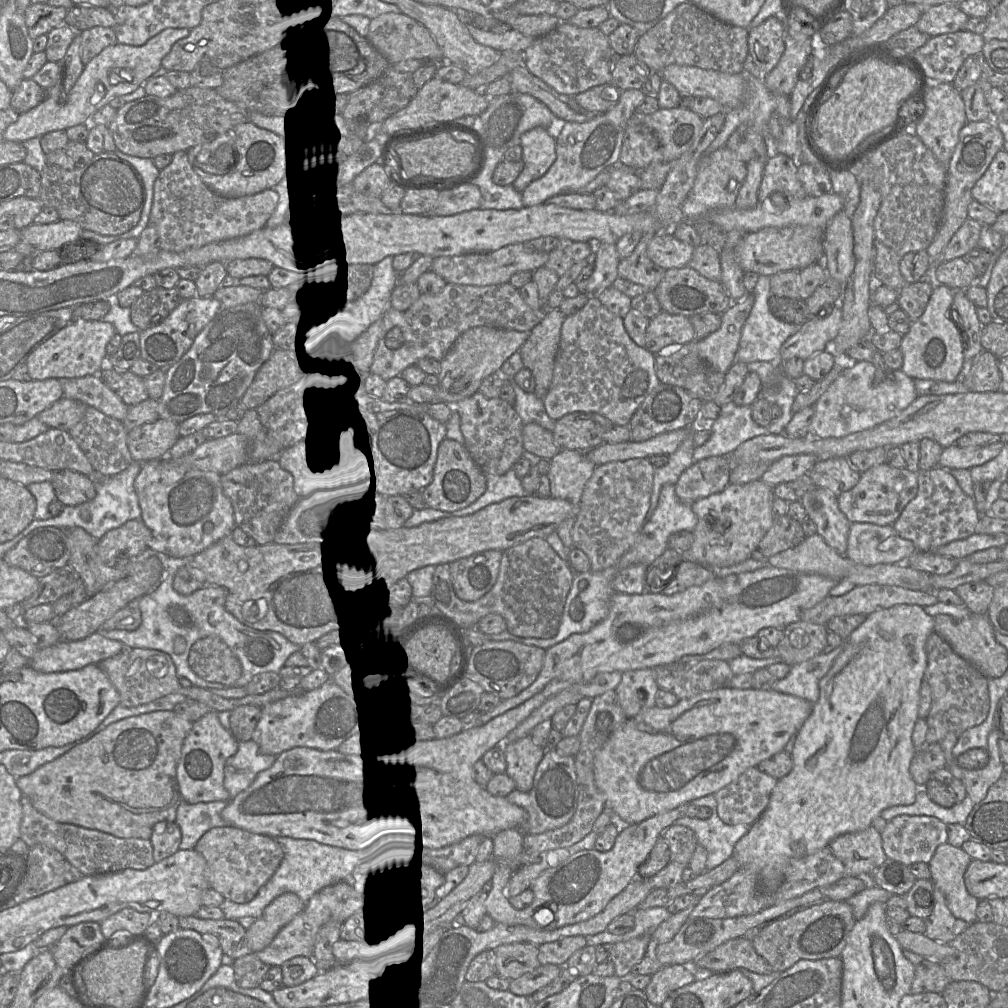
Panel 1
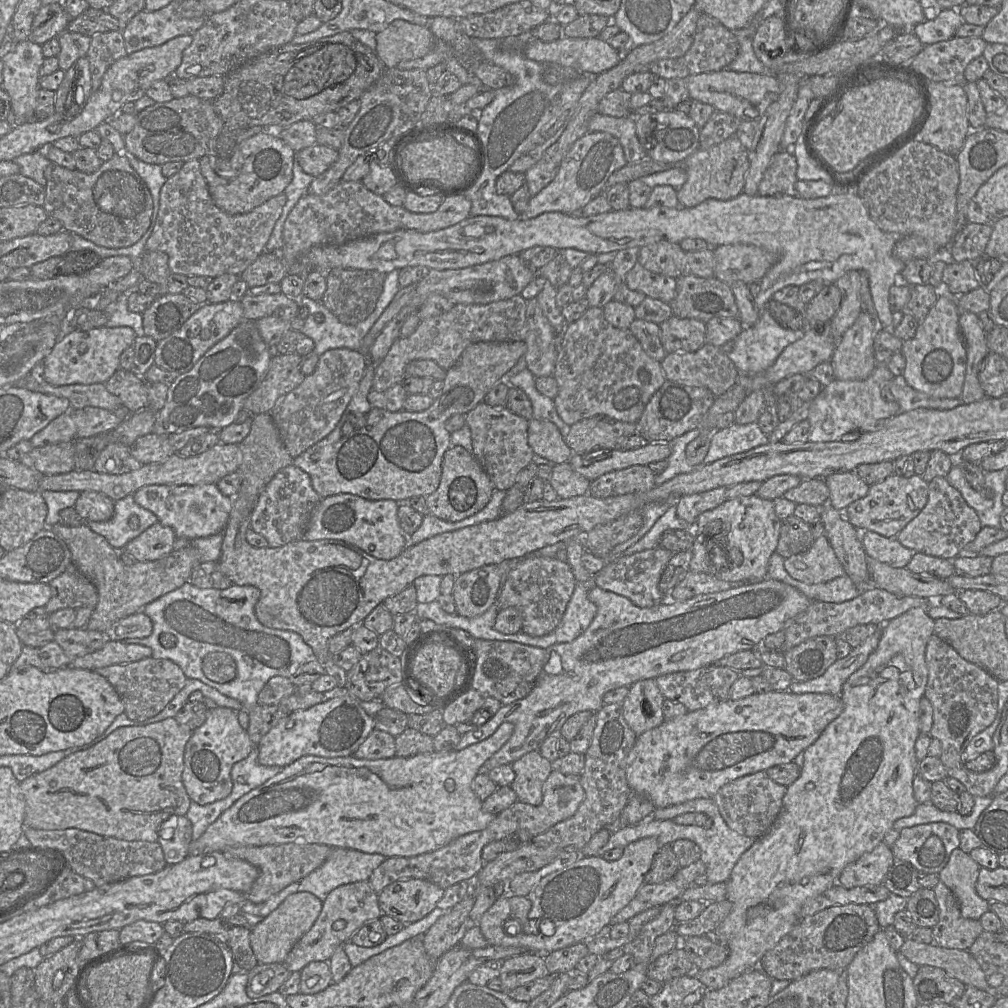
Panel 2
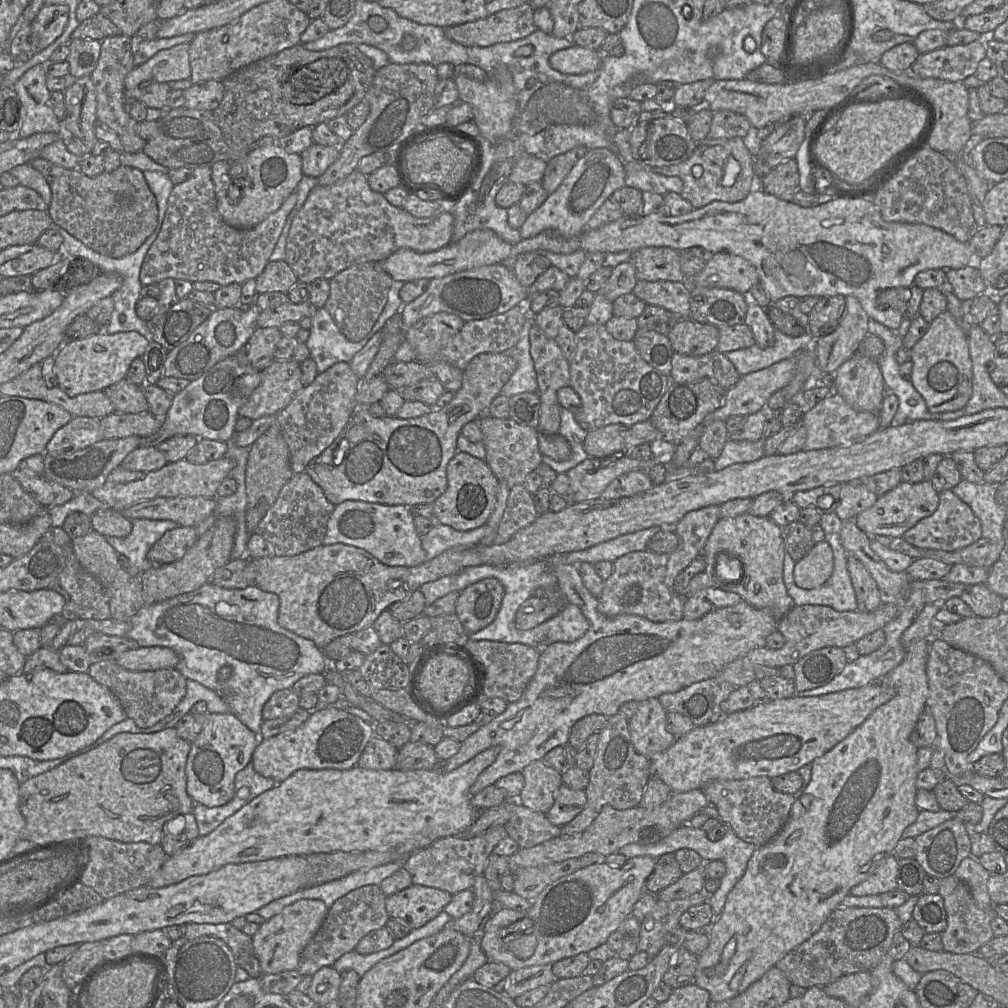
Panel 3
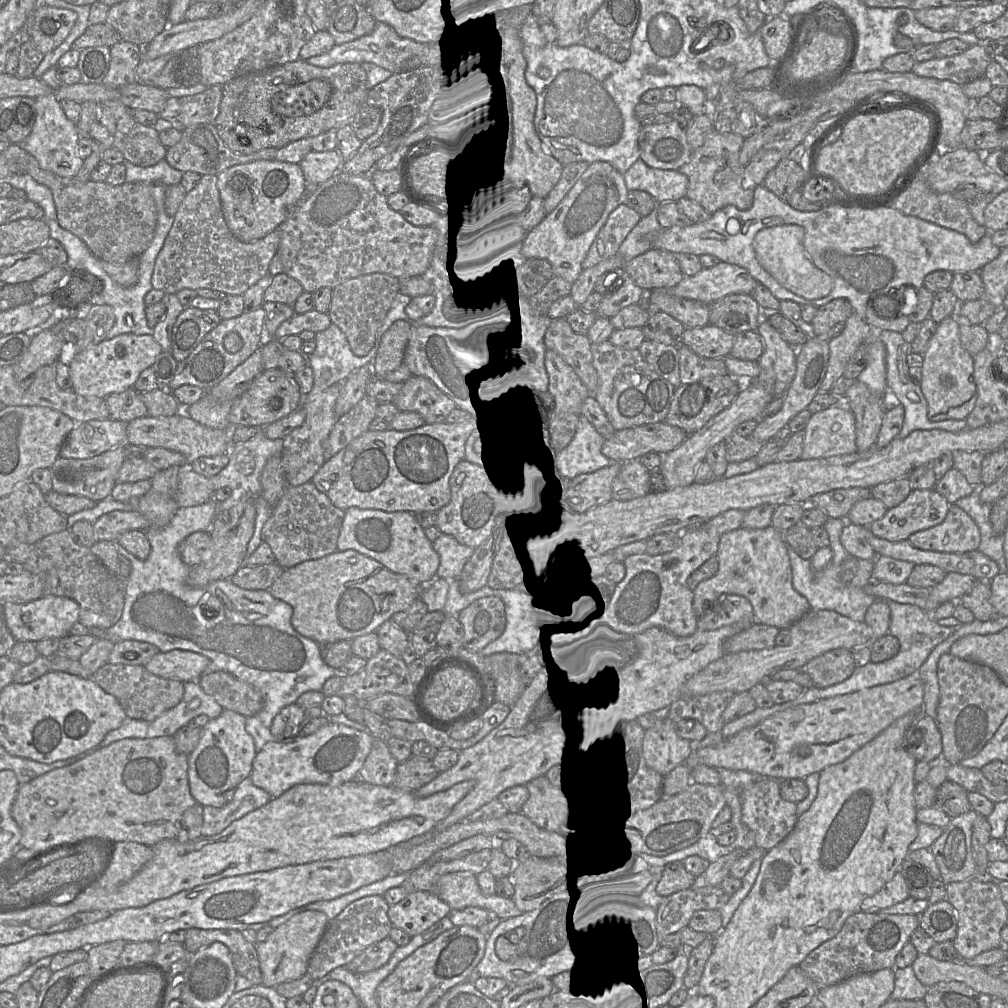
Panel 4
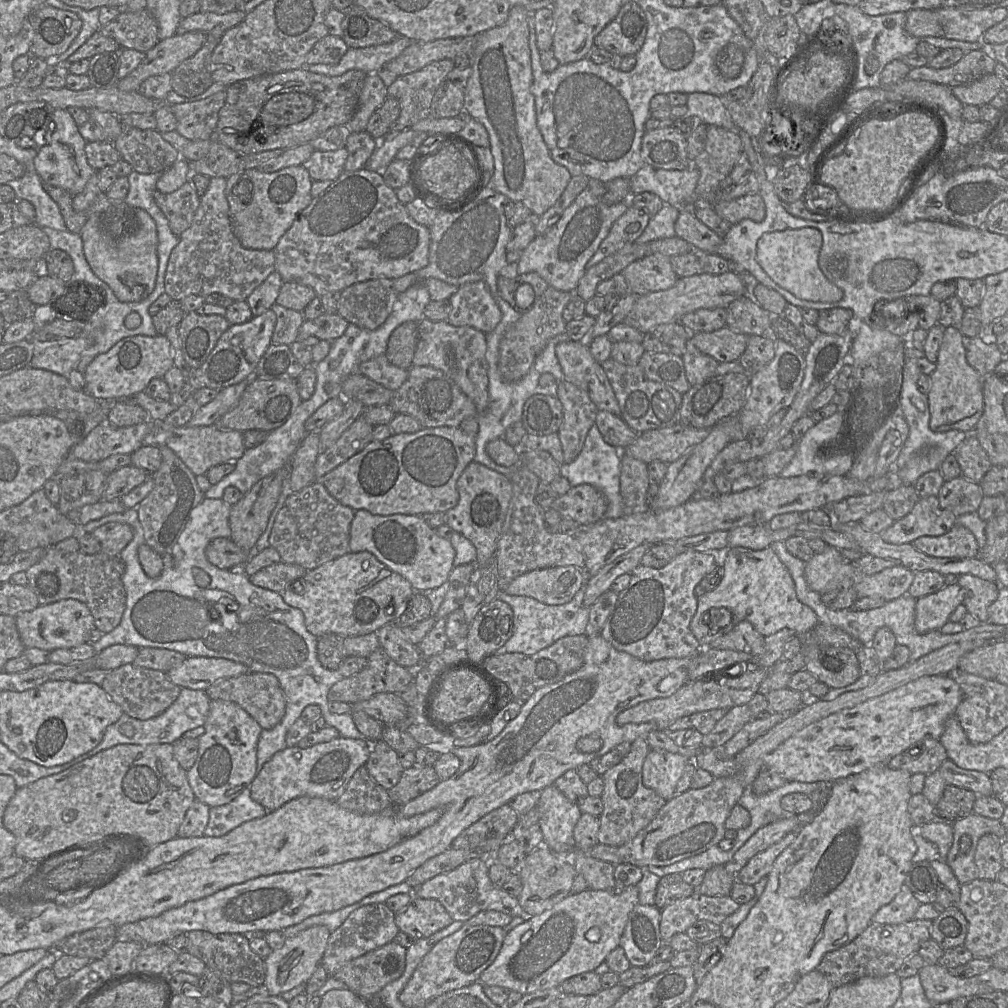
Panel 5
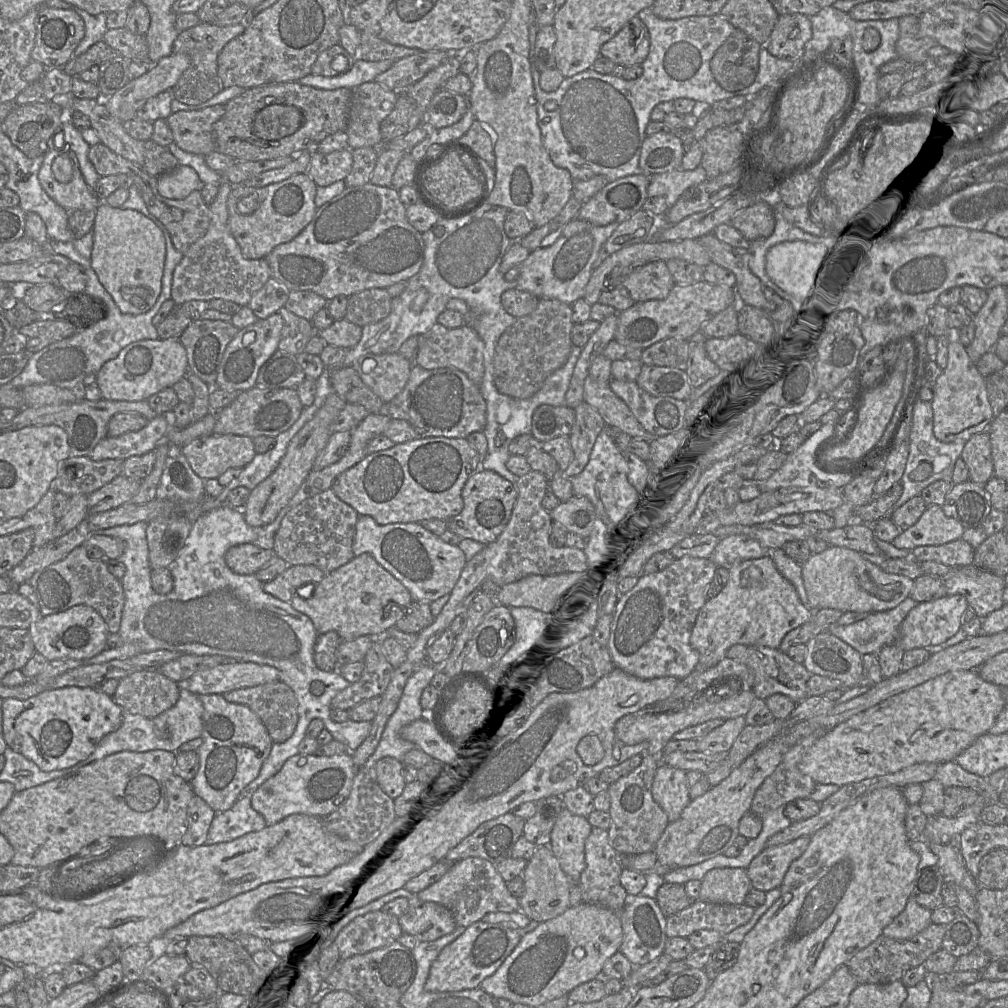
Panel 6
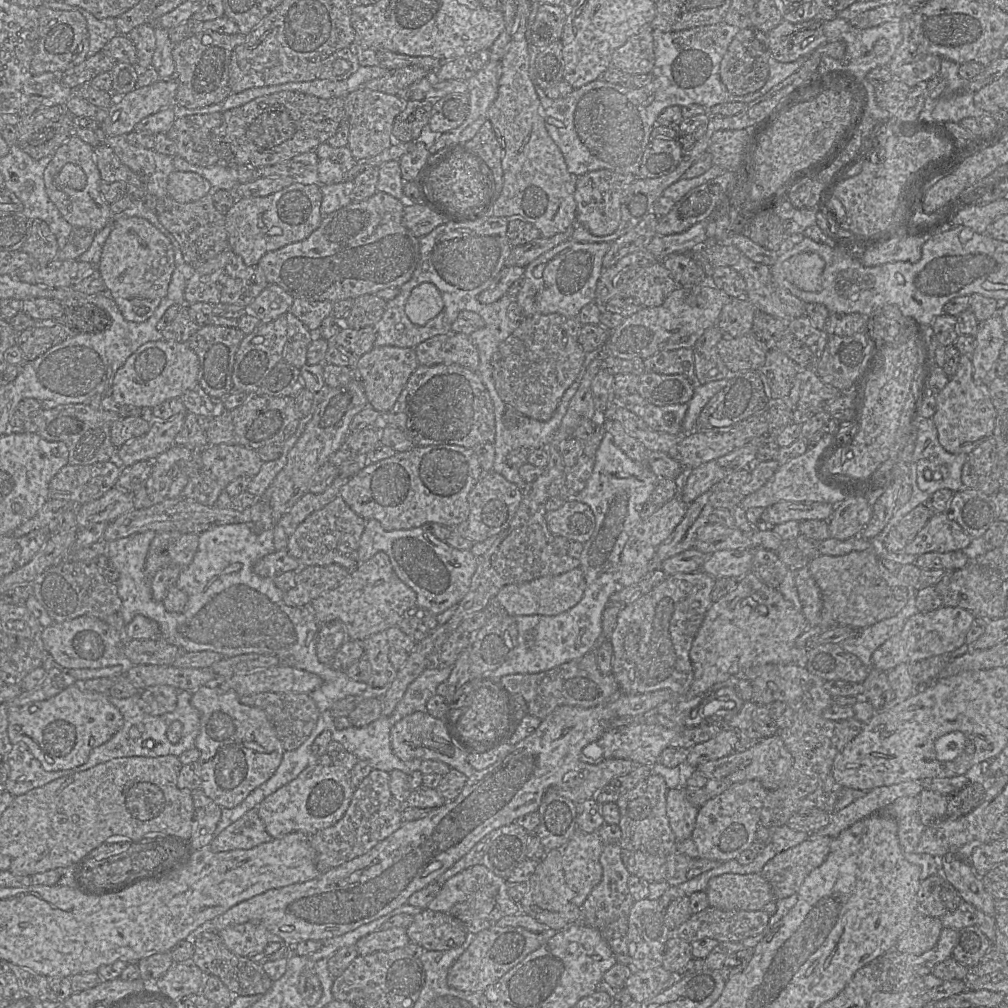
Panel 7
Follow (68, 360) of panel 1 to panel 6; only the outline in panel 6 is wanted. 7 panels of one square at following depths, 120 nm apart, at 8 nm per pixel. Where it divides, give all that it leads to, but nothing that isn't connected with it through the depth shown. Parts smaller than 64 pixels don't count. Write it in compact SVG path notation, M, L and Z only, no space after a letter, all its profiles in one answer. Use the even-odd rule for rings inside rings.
M176 338L140 340L124 347L118 356L107 361L95 382L103 399L116 401L148 400L161 390L173 387L189 371L187 352Z

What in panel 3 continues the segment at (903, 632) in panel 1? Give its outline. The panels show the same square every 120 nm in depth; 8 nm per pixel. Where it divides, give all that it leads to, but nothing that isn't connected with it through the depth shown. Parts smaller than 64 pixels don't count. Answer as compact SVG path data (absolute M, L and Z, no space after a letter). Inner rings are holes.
M941 604L924 605L911 626L904 631L901 642L905 651L905 657L903 661L886 674L881 681L895 689L895 696L878 707L860 726L835 745L831 750L812 761L810 764L812 773L811 780L806 787L804 787L801 794L796 797L788 821L771 841L756 848L747 863L744 875L729 892L722 913L718 918L716 917L711 926L705 930L709 936L709 946L699 956L694 983L698 987L709 992L711 1001L722 1002L741 994L752 983L759 980L769 969L774 967L777 961L783 958L788 952L802 944L817 932L831 912L834 911L841 901L850 894L851 889L867 879L887 856L894 854L894 848L897 842L902 838L904 829L914 823L917 819L919 809L915 804L915 797L917 792L916 779L918 776L918 769L916 766L918 748L911 742L910 735L917 724L919 716L926 705L929 696L926 672L927 658L931 638L938 638L938 627L941 627L935 625L935 615L940 609Z

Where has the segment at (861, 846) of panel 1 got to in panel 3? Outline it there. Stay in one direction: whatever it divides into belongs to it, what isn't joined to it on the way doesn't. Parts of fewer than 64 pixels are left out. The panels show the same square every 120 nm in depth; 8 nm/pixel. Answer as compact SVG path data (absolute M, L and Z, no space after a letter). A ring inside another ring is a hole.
M892 854L887 856L870 876L854 886L850 894L866 896L897 890L898 858Z

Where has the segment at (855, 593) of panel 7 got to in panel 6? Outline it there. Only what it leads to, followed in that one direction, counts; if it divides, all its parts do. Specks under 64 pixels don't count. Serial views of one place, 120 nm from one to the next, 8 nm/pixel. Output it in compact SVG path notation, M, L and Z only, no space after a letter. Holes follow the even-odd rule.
M828 546L826 550L811 554L801 565L802 579L811 610L823 608L841 612L875 613L897 607L910 596L914 581L891 574L864 559L860 552L845 547Z

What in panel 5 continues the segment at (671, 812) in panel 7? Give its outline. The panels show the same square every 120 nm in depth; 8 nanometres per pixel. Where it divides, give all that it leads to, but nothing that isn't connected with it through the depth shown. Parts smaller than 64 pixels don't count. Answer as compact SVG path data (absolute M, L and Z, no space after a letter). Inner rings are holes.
M650 749L642 768L644 785L664 800L676 795L676 786L690 760L678 753Z

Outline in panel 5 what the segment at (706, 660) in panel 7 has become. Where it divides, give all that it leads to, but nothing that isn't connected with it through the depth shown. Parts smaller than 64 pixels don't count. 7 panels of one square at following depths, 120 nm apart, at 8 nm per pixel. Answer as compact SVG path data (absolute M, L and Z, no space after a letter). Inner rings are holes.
M770 546L763 550L751 550L743 547L728 548L721 557L723 578L714 590L698 596L697 610L690 623L690 629L701 644L701 647L710 648L709 644L712 640L729 632L733 628L733 619L734 625L741 621L750 622L764 637L775 634L783 628L790 629L799 636L806 636L819 624L815 612L798 599L794 581L789 571ZM712 608L728 609L732 614L732 622L723 628L713 627L715 620L712 615L709 614L704 617L704 613Z

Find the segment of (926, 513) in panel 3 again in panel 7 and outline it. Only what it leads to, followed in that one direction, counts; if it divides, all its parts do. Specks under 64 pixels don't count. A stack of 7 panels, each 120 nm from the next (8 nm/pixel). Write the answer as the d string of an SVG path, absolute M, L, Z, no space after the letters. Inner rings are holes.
M946 513L933 514L916 537L906 544L904 553L919 556L929 552L948 553L964 551L970 545L971 540L972 538L969 534L958 523L950 520Z

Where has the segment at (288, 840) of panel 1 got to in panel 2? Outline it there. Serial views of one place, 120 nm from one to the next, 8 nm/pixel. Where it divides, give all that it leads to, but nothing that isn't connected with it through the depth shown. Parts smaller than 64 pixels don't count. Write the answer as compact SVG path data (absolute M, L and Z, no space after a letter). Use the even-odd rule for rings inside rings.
M332 848L324 863L312 871L309 875L297 882L291 883L264 902L254 904L250 901L246 901L240 905L240 911L265 918L272 911L274 911L290 894L296 892L310 892L323 902L332 890L341 885L360 881L368 881L373 871L385 859L386 857L381 854L364 853L348 848Z

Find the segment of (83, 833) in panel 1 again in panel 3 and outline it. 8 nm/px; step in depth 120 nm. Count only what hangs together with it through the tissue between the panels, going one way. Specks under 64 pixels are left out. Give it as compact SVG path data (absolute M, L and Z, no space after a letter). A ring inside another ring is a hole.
M98 836L82 838L82 841L88 845L89 859L81 882L93 888L103 899L147 885L168 858L160 844L119 842Z

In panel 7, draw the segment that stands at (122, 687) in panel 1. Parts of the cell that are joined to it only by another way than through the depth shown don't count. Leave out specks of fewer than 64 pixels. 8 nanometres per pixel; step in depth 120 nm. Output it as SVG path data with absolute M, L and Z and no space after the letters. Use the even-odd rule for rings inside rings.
M155 685L138 692L138 705L149 715L172 712L177 705L177 690L169 685Z

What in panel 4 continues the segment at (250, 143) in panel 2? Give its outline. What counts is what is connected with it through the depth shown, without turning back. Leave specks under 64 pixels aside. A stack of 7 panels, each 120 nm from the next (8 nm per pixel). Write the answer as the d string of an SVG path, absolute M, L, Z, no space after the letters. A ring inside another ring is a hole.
M258 160L235 165L217 175L217 188L225 223L229 231L242 242L255 242L278 229L303 199L305 187L306 181L299 164L276 160ZM236 173L241 173L237 177L239 179L228 182L228 178Z

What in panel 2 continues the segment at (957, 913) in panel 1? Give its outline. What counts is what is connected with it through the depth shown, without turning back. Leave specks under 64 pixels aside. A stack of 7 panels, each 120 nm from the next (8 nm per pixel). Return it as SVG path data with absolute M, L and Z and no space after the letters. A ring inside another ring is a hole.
M957 848L952 851L946 866L938 873L939 880L955 895L964 918L979 920L990 910L990 902L976 892L979 870L977 862L968 853Z

